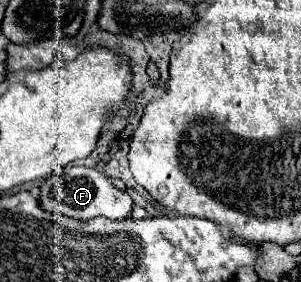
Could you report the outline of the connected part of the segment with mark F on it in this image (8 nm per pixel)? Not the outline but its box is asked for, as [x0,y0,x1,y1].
[38,166,132,220]

